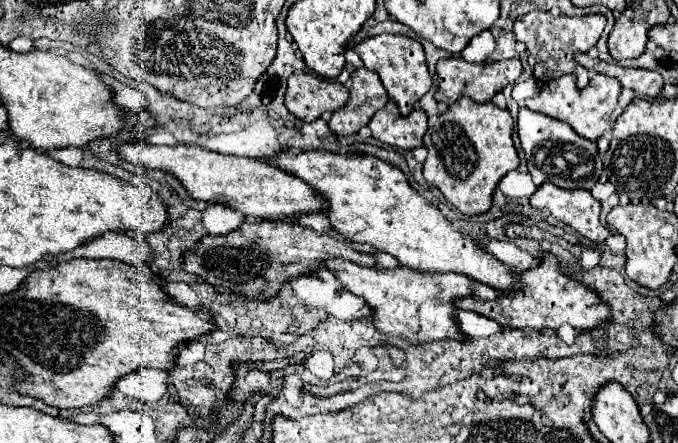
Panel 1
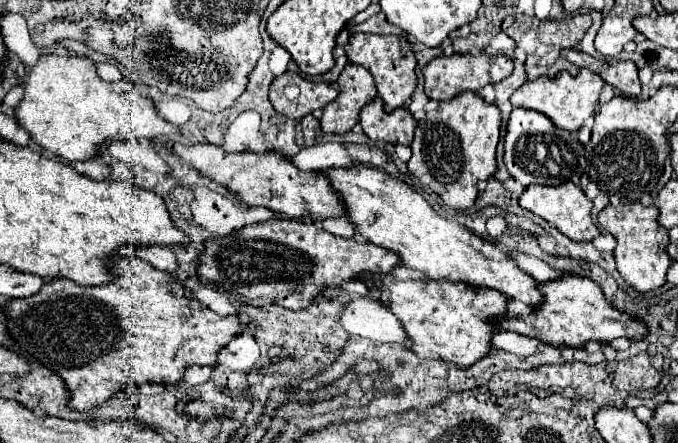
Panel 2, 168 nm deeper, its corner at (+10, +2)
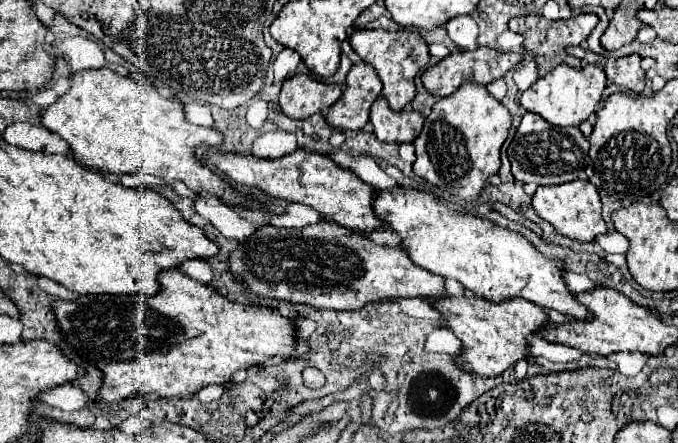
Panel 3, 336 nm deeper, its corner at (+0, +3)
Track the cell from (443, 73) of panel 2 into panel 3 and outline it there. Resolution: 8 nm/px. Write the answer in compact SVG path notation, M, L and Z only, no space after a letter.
M478 47L474 51L458 51L458 53L450 53L448 57L444 57L434 67L426 69L422 73L422 83L428 89L428 93L432 93L436 99L442 99L442 97L454 93L464 83L488 85L488 83L492 83L496 79L502 79L520 61L522 61L522 57L516 55L516 53L502 53L502 51L488 49L488 47Z

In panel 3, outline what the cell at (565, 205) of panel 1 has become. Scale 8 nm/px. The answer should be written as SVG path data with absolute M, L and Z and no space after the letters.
M576 179L564 185L538 187L538 191L532 197L532 207L544 221L552 223L554 229L564 237L570 237L576 241L594 241L598 235L606 233L600 195L598 195L598 189L590 181Z

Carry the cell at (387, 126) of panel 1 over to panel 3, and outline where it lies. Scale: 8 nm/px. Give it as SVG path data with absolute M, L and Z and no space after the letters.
M384 97L372 103L370 123L374 125L374 135L378 141L386 143L412 143L420 131L424 117L416 111L392 111Z

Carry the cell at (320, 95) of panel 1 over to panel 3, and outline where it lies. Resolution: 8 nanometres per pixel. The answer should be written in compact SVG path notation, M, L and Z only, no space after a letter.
M294 75L284 81L280 91L280 107L290 119L308 119L314 113L322 113L342 97L342 87L334 83L322 83L310 75Z

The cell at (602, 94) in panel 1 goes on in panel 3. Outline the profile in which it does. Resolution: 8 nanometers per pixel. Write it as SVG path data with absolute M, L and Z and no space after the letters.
M560 65L552 69L548 75L540 77L530 89L520 95L520 105L526 111L542 115L548 123L558 127L578 127L586 121L602 101L602 93L606 89L606 73L596 65L584 65L582 69L572 69L568 65Z

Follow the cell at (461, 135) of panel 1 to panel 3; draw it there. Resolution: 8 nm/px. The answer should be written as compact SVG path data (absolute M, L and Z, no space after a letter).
M466 83L452 95L436 101L424 121L422 133L414 139L414 173L428 183L464 199L476 201L490 175L500 169L500 147L510 131L510 113L486 87Z

